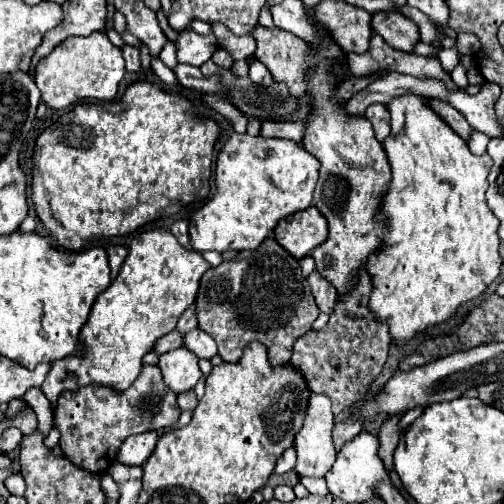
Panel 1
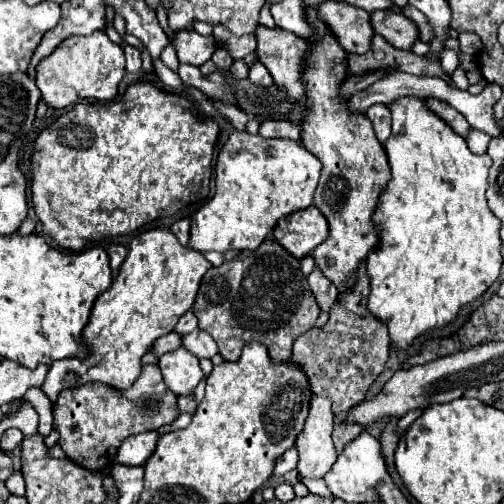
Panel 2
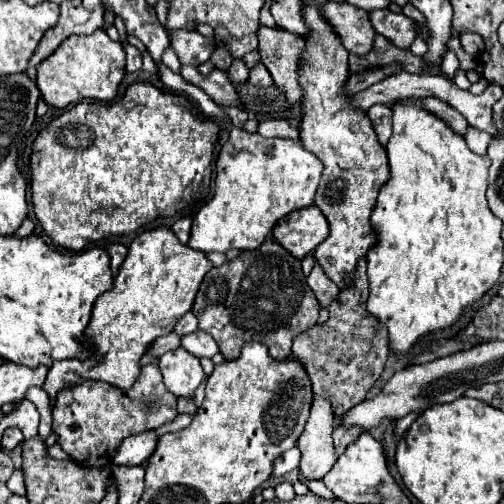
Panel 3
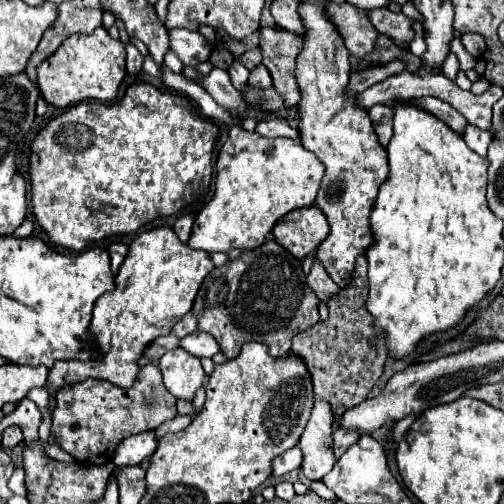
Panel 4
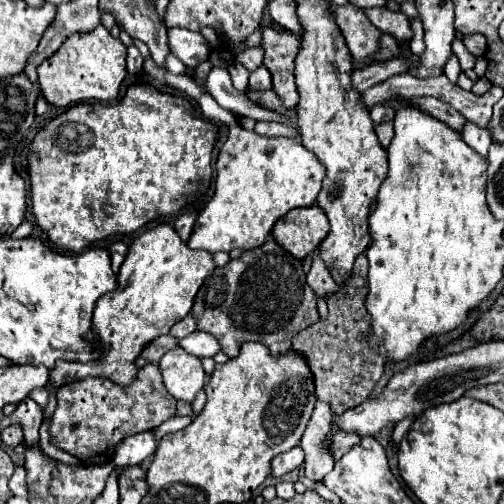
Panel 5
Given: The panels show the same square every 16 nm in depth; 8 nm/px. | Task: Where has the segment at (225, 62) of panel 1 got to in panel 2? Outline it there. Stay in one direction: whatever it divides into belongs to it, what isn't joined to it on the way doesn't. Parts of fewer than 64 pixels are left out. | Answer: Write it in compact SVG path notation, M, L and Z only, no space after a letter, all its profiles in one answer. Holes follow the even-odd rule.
M218 46L210 60L212 60L220 70L228 70L228 68L232 66L232 56L228 54L228 50L226 50L224 46Z

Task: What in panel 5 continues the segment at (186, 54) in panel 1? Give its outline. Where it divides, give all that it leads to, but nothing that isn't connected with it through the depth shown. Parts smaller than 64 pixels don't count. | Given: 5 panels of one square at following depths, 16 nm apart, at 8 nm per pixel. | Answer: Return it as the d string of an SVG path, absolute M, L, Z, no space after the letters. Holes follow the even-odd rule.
M168 28L168 46L170 52L178 56L188 68L196 68L210 54L204 36L186 28Z

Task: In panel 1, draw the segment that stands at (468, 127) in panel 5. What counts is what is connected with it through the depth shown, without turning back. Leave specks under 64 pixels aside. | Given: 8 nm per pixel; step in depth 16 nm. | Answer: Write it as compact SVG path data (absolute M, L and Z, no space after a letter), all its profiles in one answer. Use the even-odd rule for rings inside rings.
M472 130L470 132L470 138L468 138L468 148L472 154L486 154L486 146L488 146L488 136L484 136L482 132L478 130Z

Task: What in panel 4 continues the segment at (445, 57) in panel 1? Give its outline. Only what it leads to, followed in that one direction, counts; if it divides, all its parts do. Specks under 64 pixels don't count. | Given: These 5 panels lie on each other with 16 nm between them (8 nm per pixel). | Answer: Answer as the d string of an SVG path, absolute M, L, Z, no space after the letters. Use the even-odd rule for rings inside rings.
M450 54L448 58L446 58L446 62L444 62L444 76L448 76L452 82L456 82L456 76L458 76L458 72L460 72L460 64L458 64L458 58L454 56L454 54Z

